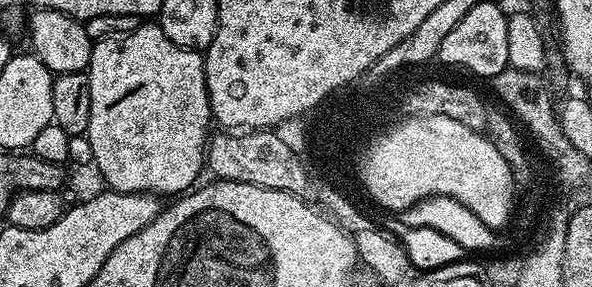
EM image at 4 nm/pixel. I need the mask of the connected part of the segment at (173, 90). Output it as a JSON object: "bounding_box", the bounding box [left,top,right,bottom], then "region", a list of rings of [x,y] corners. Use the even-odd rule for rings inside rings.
{"bounding_box":[85,22,213,198],"region":[[[155,22],[140,23],[139,28],[133,30],[128,36],[118,36],[118,38],[109,38],[108,40],[96,40],[92,43],[91,62],[85,69],[89,78],[89,126],[85,134],[89,138],[89,146],[93,146],[94,167],[96,169],[99,168],[104,182],[107,183],[104,185],[110,191],[149,192],[158,194],[163,198],[171,198],[176,194],[186,193],[196,183],[194,180],[198,178],[199,171],[202,173],[205,168],[205,153],[209,139],[207,127],[212,127],[213,124],[211,103],[209,102],[207,83],[205,82],[203,58],[203,52],[194,52],[193,50],[182,48],[173,42],[169,42],[169,38],[165,38],[165,34],[160,30],[158,23]]]}

